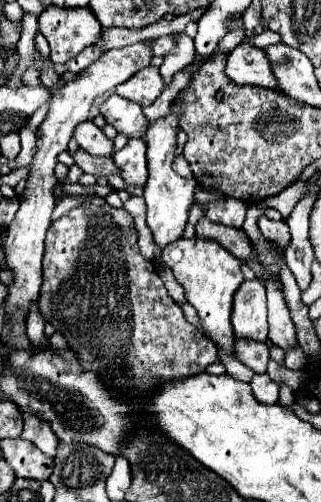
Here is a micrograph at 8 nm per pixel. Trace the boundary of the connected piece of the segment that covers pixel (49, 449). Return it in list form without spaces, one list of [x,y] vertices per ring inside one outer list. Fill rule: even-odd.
[[[23,413],[23,435],[21,439],[31,441],[35,447],[39,447],[47,457],[55,457],[57,451],[57,437],[51,433],[51,427],[47,425],[47,421],[35,417],[33,413]]]

